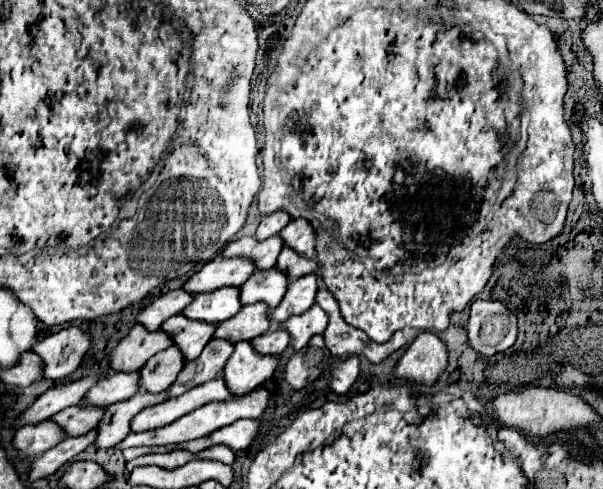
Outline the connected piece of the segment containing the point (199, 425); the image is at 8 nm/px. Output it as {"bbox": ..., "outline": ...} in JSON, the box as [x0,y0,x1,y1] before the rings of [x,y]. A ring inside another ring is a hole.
{"bbox":[117,387,269,449],"outline":[[[259,387],[247,395],[241,395],[241,397],[233,397],[229,401],[211,401],[209,405],[201,405],[197,407],[195,411],[179,417],[177,421],[173,421],[171,425],[165,425],[165,427],[159,427],[159,429],[151,429],[151,431],[141,431],[141,433],[129,433],[117,447],[119,449],[129,449],[129,447],[143,447],[143,445],[171,445],[171,443],[185,443],[185,441],[191,441],[191,439],[199,439],[199,437],[205,437],[209,433],[213,433],[213,429],[221,429],[225,425],[231,425],[233,421],[239,421],[239,419],[259,419],[267,407],[267,401],[269,401],[269,391]]]}

